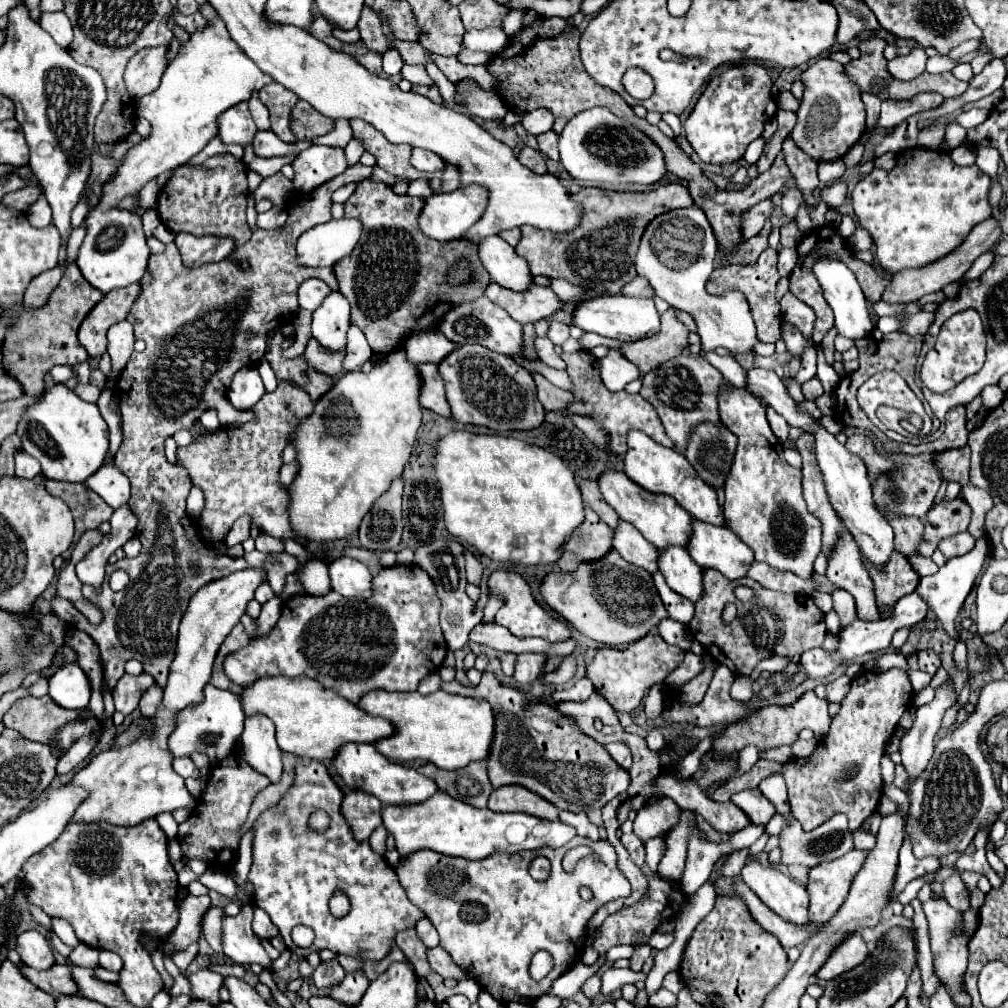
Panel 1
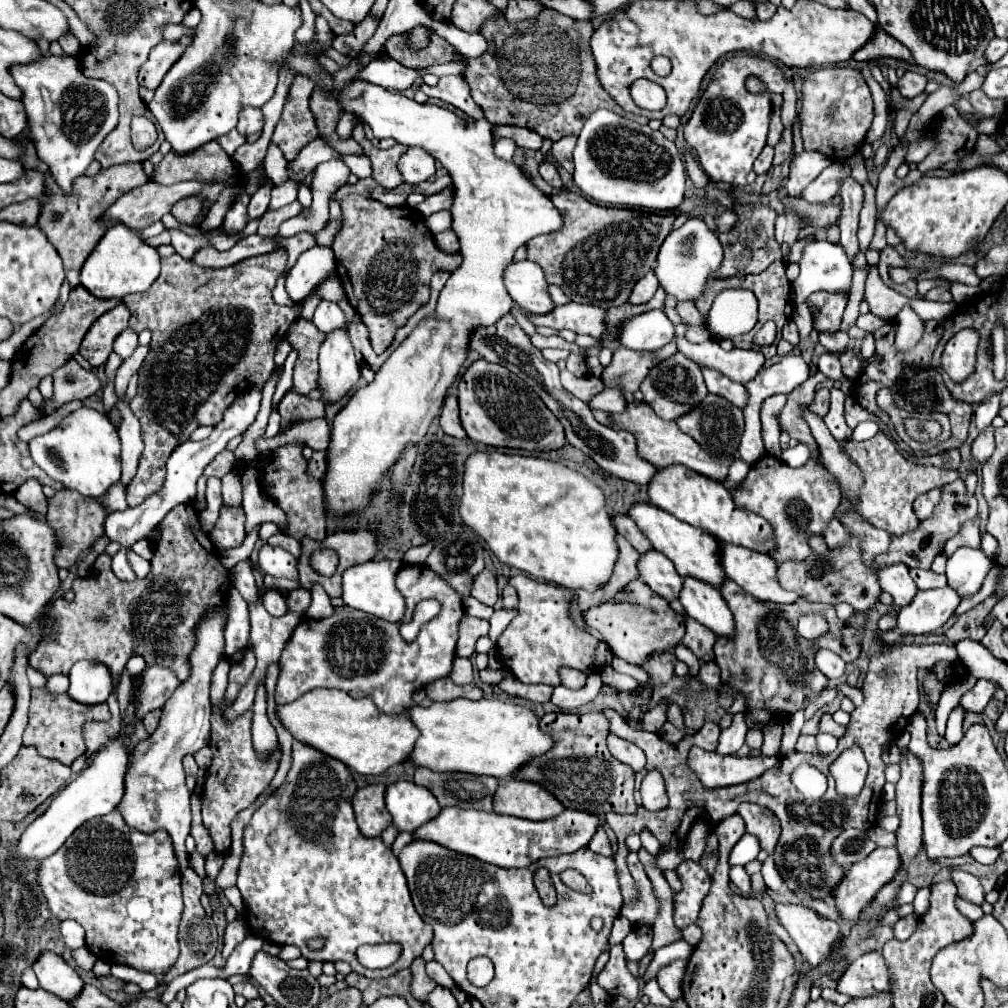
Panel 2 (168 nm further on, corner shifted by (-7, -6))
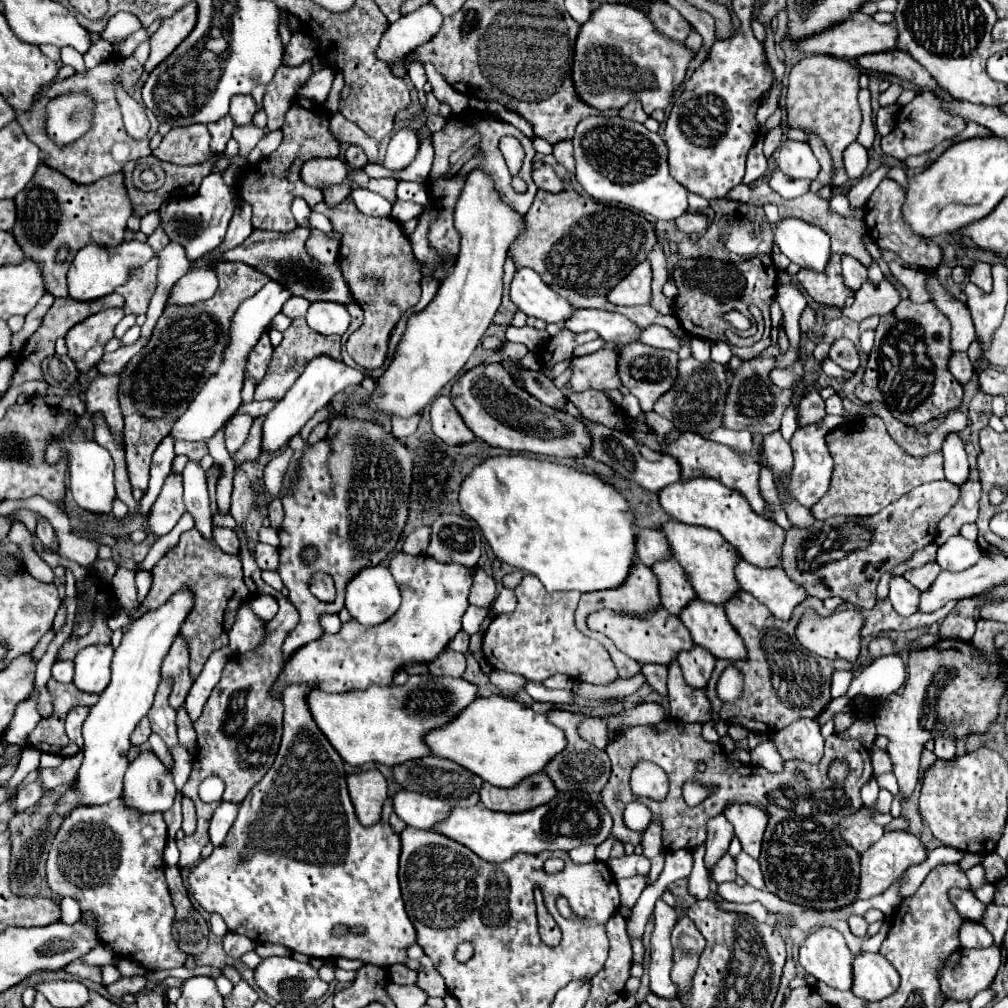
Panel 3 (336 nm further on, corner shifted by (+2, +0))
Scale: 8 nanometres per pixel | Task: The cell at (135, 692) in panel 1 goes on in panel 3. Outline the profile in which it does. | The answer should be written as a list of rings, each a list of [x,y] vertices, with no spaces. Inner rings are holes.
[[[177,636],[177,640],[173,642],[169,654],[163,660],[161,674],[175,680],[169,702],[171,702],[171,706],[179,708],[185,702],[185,698],[193,686],[193,678],[189,672],[189,646],[183,636]]]

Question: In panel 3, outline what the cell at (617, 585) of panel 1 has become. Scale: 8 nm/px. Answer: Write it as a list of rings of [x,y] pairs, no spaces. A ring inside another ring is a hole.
[[[657,608],[657,612],[651,612],[647,616],[629,616],[629,614],[617,614],[613,610],[601,610],[593,612],[589,616],[587,626],[595,632],[605,634],[613,640],[613,644],[627,654],[629,658],[637,660],[639,664],[663,664],[669,666],[679,652],[693,648],[693,638],[689,636],[689,630],[681,624],[681,620],[663,608]]]

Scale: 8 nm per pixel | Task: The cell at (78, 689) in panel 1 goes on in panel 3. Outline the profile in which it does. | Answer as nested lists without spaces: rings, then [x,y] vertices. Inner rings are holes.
[[[97,644],[81,650],[75,658],[73,684],[83,692],[101,694],[109,686],[113,652],[111,644]]]

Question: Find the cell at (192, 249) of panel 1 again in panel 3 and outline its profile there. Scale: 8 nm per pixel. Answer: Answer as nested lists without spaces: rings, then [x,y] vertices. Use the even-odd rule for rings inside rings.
[[[295,228],[293,232],[287,232],[287,234],[269,232],[269,230],[255,230],[245,240],[245,244],[225,252],[225,256],[221,256],[221,258],[245,262],[247,266],[263,272],[271,280],[285,286],[291,292],[291,296],[301,296],[309,302],[325,300],[325,302],[337,302],[337,304],[353,304],[355,298],[341,274],[339,264],[335,262],[331,266],[325,266],[307,254],[305,242],[309,240],[309,236],[311,236],[311,232],[307,228]]]

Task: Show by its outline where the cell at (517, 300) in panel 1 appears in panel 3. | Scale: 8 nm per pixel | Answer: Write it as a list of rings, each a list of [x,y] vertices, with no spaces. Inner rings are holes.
[[[579,308],[573,314],[573,320],[565,324],[571,332],[587,332],[595,330],[605,342],[613,344],[633,344],[639,342],[641,328],[633,324],[627,316],[621,316],[617,312],[605,312],[605,310],[585,310]]]

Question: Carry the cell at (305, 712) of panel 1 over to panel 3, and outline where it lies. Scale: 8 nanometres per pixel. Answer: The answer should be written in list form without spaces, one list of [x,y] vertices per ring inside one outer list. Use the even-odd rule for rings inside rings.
[[[409,676],[409,680],[403,686],[369,686],[365,690],[351,690],[345,694],[327,694],[323,690],[313,690],[307,698],[309,710],[313,714],[313,720],[321,728],[321,732],[329,738],[331,746],[341,754],[341,758],[349,766],[363,766],[365,762],[377,762],[385,766],[397,766],[409,760],[417,760],[423,756],[429,756],[431,750],[425,744],[425,734],[449,724],[453,718],[457,718],[475,698],[479,696],[477,686],[453,676]]]

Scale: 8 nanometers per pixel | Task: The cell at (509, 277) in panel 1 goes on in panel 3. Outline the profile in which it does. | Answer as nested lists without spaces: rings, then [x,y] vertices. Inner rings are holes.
[[[521,268],[515,272],[511,300],[527,316],[535,316],[547,324],[563,324],[575,312],[569,300],[553,292],[531,268]]]

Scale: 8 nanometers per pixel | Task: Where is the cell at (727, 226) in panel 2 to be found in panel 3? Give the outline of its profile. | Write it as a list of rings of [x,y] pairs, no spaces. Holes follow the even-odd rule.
[[[687,212],[685,216],[681,216],[681,218],[675,220],[675,228],[681,230],[681,232],[687,232],[687,234],[691,234],[691,232],[703,234],[707,230],[707,226],[709,226],[709,220],[707,220],[705,214]]]

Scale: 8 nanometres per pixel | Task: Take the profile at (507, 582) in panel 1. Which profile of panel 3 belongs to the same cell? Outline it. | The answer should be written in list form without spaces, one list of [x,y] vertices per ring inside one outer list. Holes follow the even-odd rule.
[[[527,574],[515,594],[519,600],[517,608],[509,614],[497,614],[483,636],[483,654],[493,668],[537,682],[553,674],[565,674],[571,680],[605,686],[619,678],[609,652],[575,628],[575,608],[581,592],[549,594],[537,576]]]

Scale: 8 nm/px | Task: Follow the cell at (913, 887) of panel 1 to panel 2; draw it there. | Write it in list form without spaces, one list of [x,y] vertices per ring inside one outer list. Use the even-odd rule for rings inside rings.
[[[904,882],[904,884],[902,884],[902,890],[900,890],[900,894],[898,894],[898,898],[894,900],[894,906],[904,906],[904,904],[914,902],[916,892],[918,892],[916,886],[912,886],[910,882]]]

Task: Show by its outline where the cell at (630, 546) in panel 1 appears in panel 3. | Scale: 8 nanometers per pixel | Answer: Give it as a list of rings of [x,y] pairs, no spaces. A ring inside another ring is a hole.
[[[675,560],[657,562],[651,570],[655,572],[655,576],[659,580],[663,608],[667,612],[679,616],[681,610],[685,610],[697,598],[685,570]]]

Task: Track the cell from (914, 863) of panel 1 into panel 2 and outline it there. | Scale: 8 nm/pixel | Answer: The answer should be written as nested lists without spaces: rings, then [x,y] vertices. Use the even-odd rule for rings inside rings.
[[[948,868],[950,870],[950,876],[954,880],[954,884],[958,886],[958,894],[964,896],[966,900],[974,902],[974,904],[982,904],[984,900],[984,892],[982,892],[982,886],[980,886],[980,880],[968,872],[962,872],[962,870],[956,870],[956,868]]]

